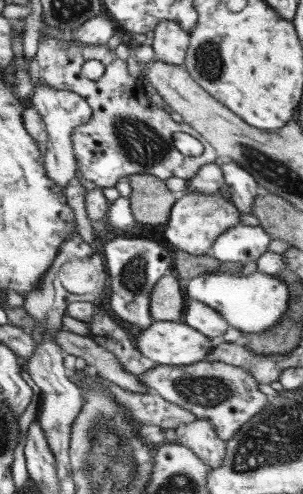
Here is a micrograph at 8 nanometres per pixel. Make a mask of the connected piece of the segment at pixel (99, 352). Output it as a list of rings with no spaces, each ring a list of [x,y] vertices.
[[[63,327],[58,329],[56,342],[66,354],[74,355],[77,359],[94,367],[103,381],[112,381],[126,391],[136,391],[142,394],[153,393],[139,375],[124,368],[124,364],[118,360],[118,356],[112,350],[100,346],[91,337],[74,333]]]

